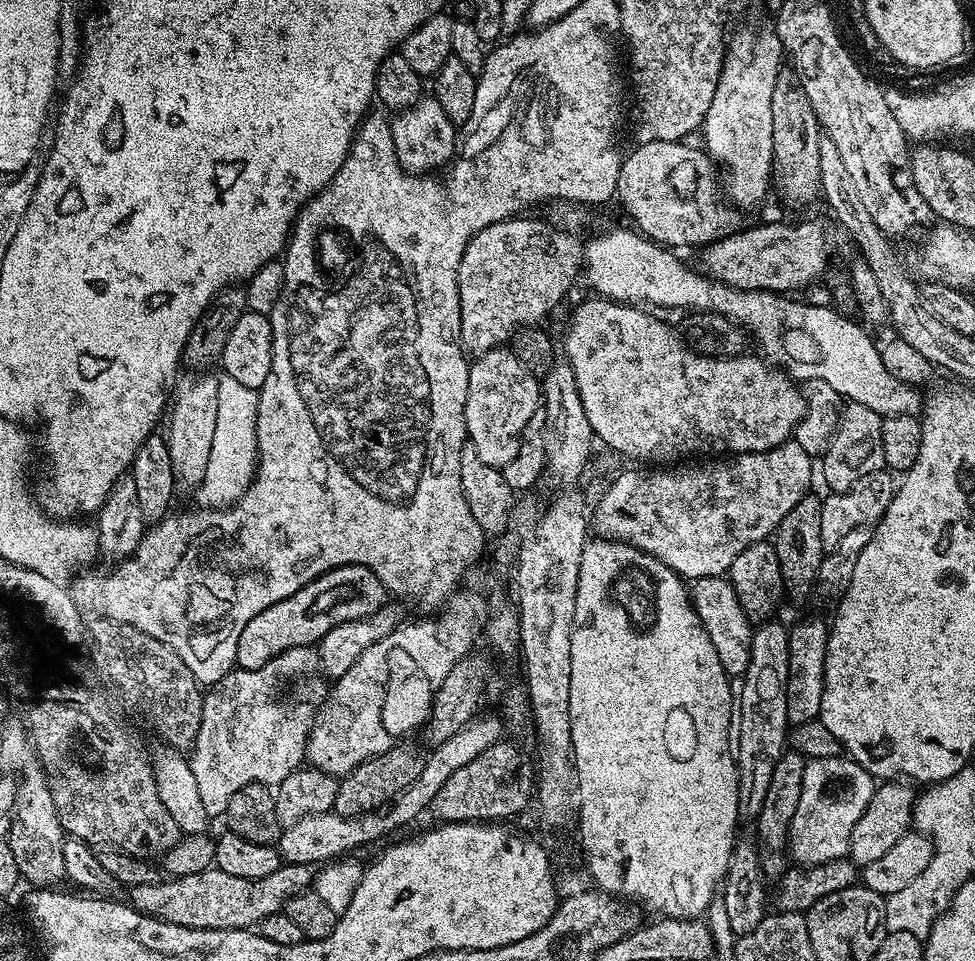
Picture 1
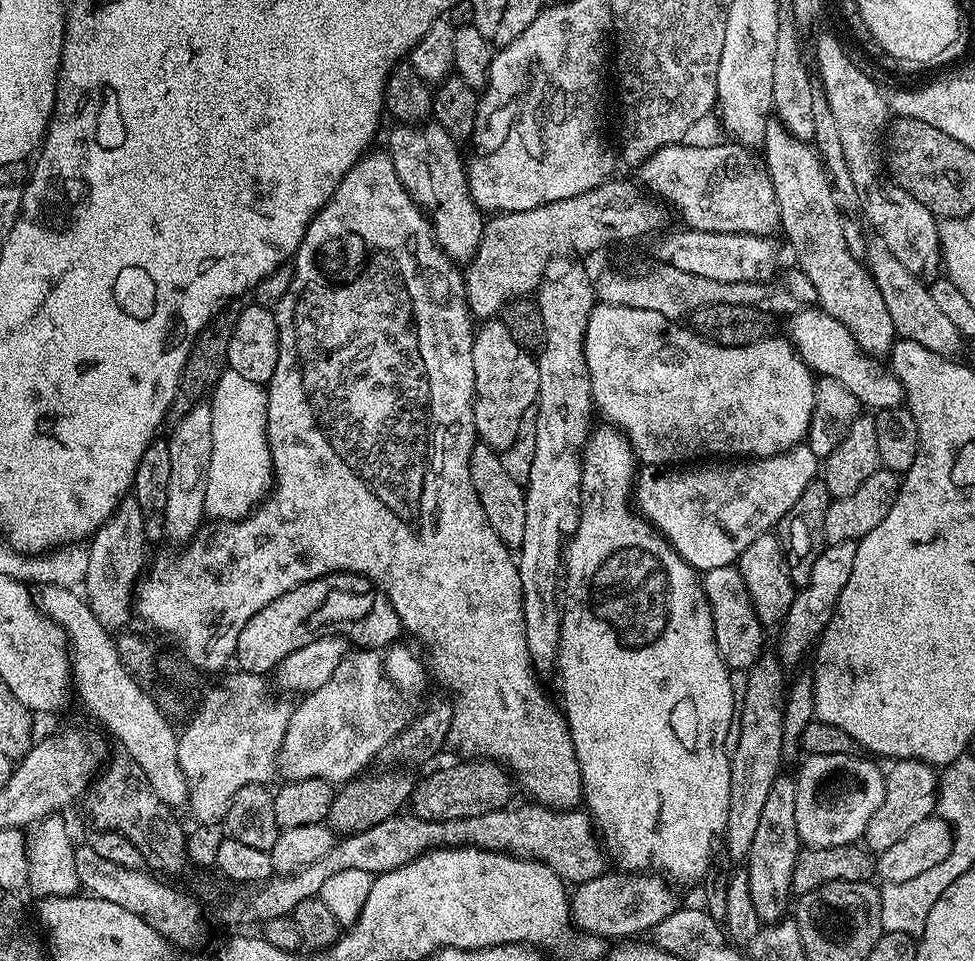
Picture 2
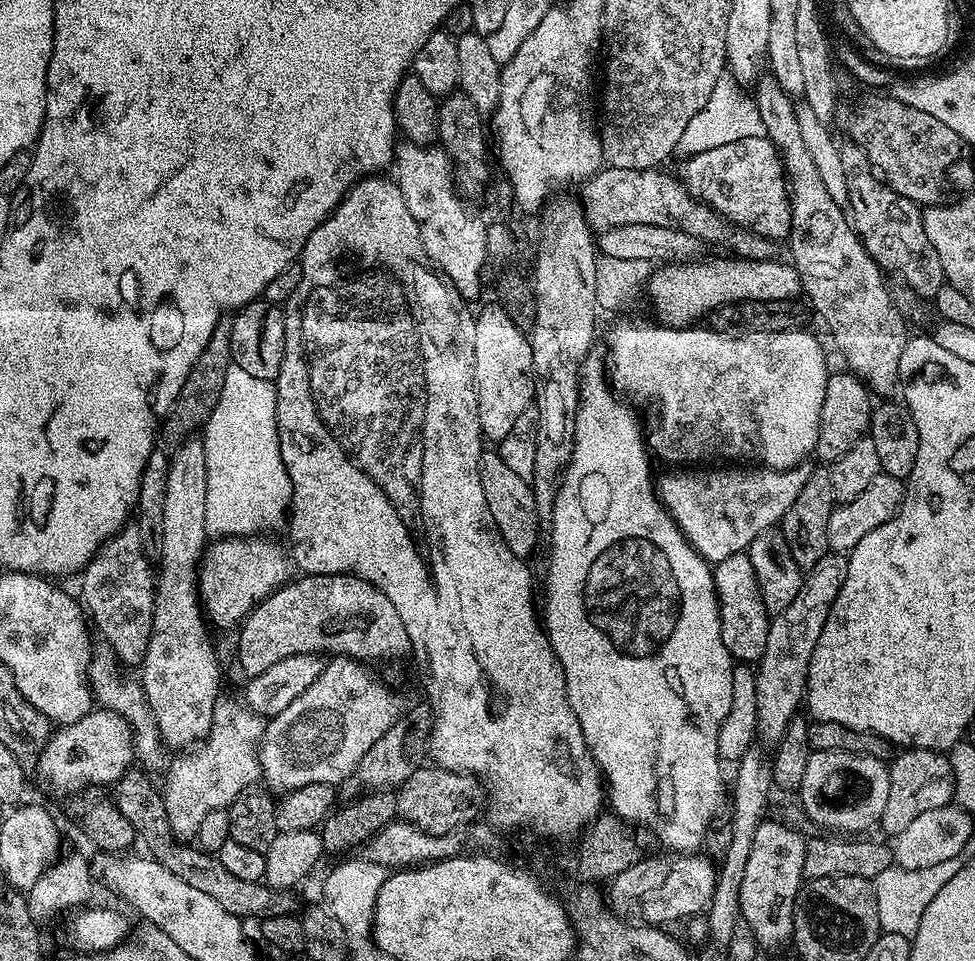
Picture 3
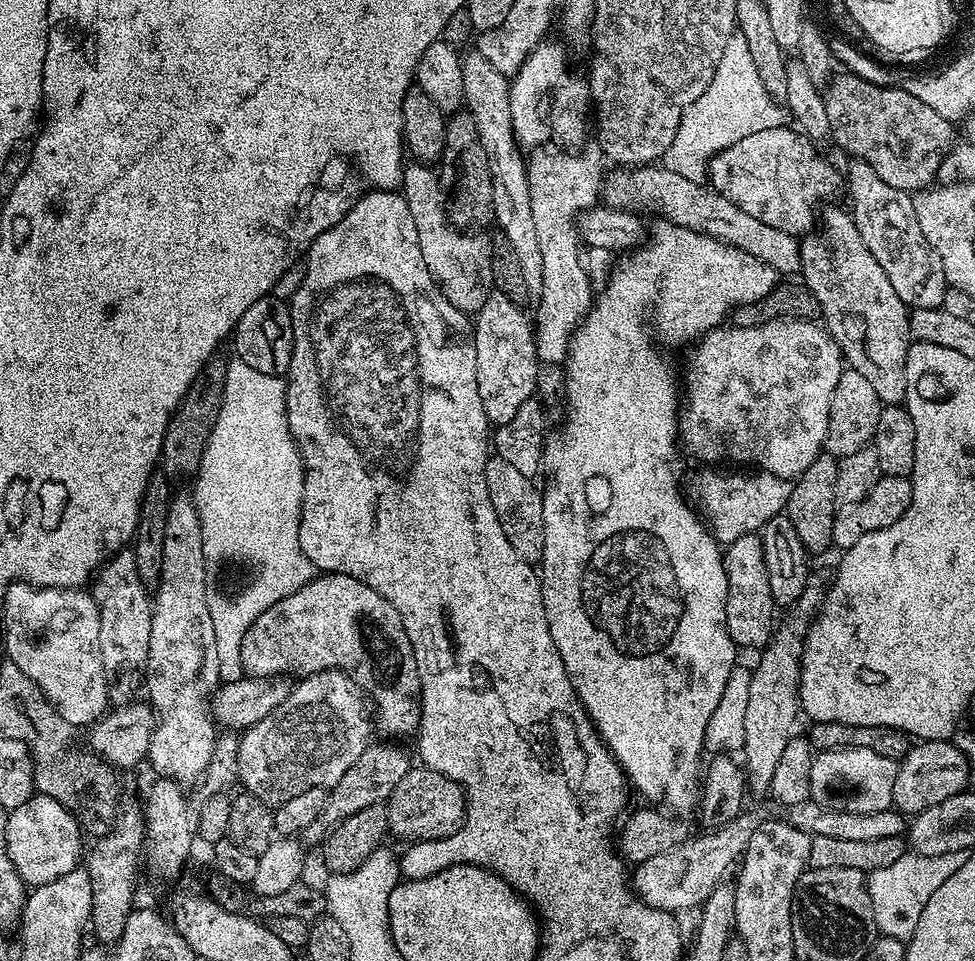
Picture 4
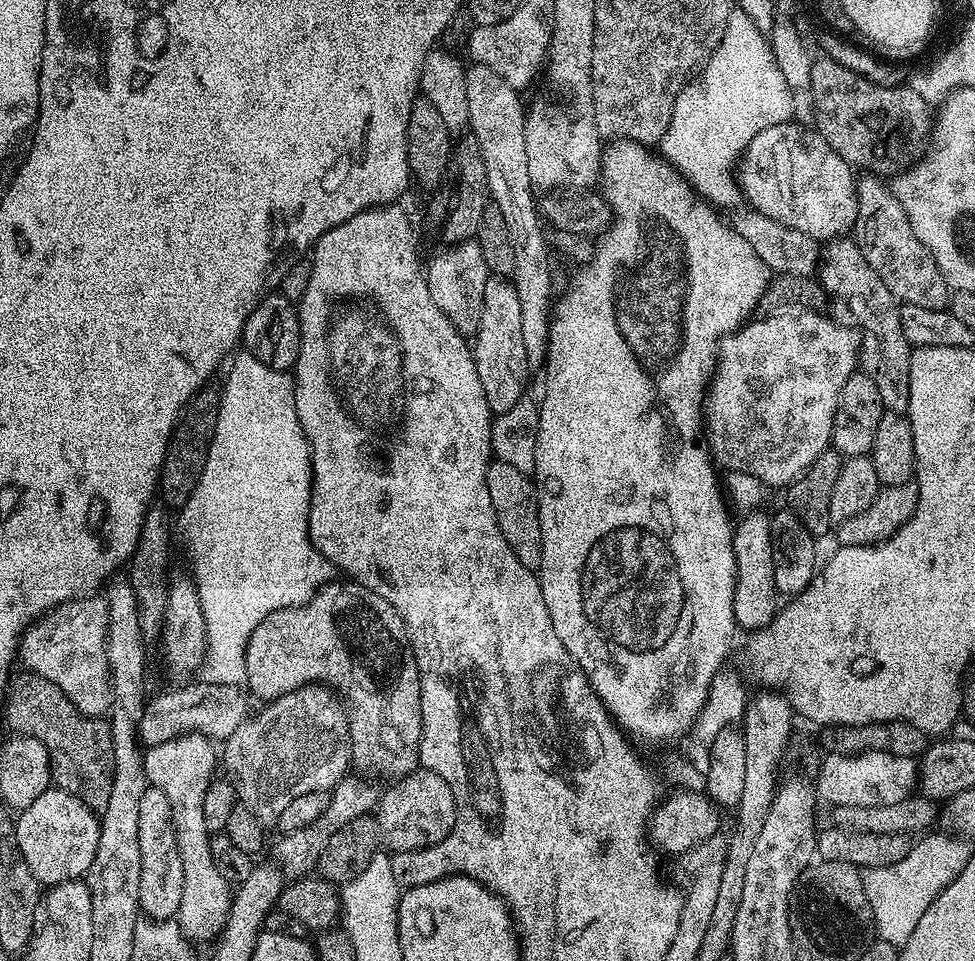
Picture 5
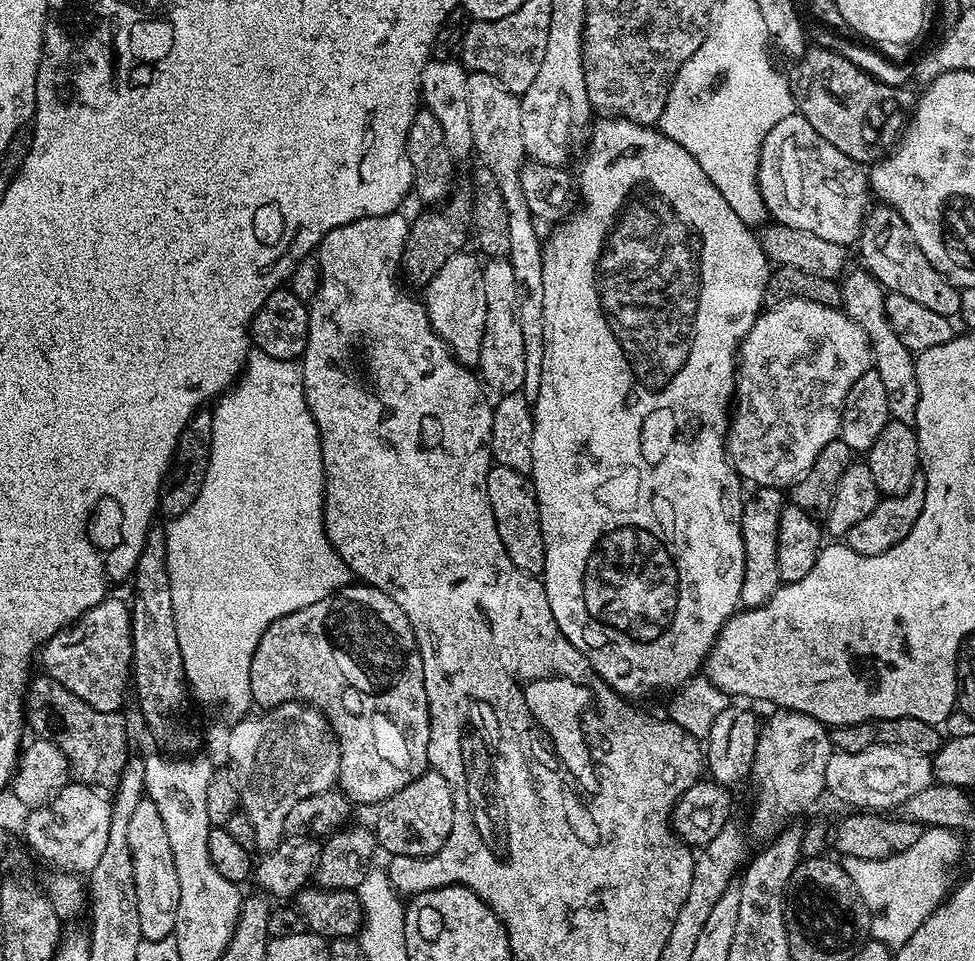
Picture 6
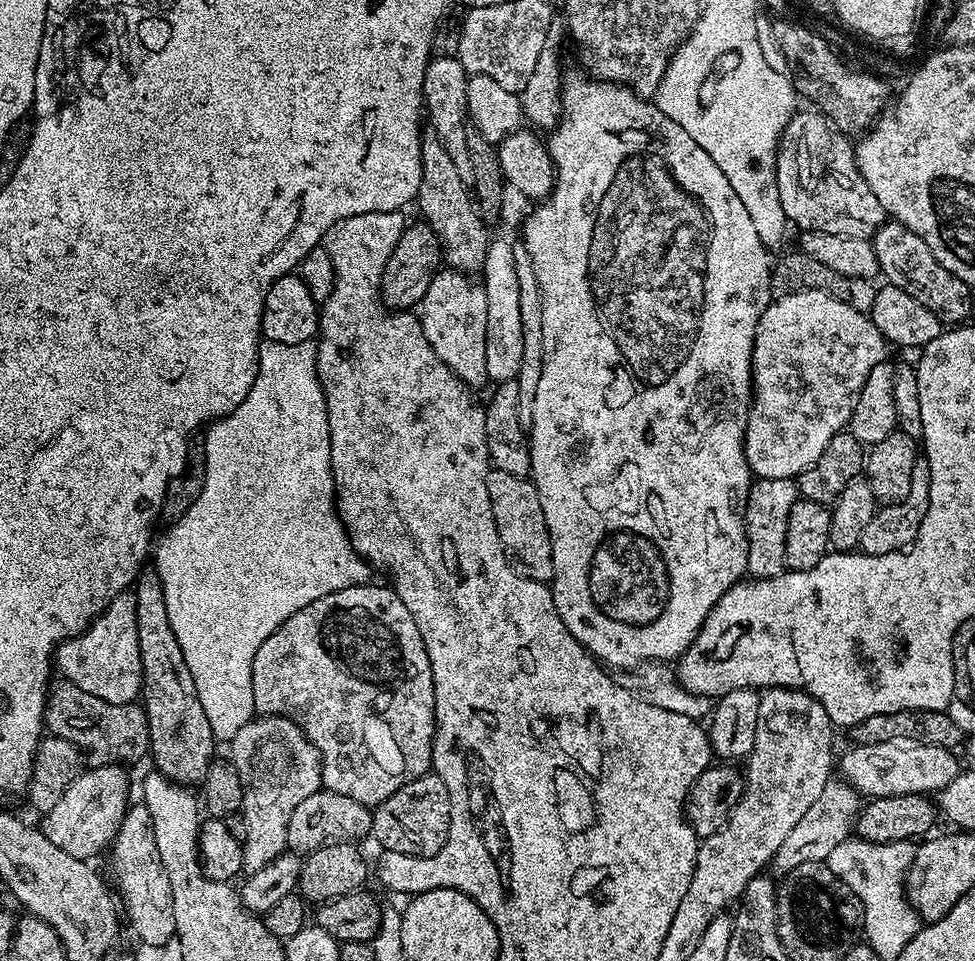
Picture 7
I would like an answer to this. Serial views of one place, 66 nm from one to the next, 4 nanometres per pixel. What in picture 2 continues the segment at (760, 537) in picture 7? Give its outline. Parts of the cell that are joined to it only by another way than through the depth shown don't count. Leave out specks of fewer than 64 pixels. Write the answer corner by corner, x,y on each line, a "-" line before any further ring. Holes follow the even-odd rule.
736,564
718,566
703,573
702,583
710,606
714,622
714,638
721,658
728,663
729,669
751,669
762,655
766,628
761,624
758,614
754,614
754,606
750,602
746,582
742,582
739,567

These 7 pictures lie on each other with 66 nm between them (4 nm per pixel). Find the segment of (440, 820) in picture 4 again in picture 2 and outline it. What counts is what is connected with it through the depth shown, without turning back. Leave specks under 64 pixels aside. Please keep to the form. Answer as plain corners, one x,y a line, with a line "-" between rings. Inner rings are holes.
472,758
460,763
464,764
444,768
413,787
411,815
423,820
461,820
496,812
499,808
507,808
513,803
514,780
501,765
483,758

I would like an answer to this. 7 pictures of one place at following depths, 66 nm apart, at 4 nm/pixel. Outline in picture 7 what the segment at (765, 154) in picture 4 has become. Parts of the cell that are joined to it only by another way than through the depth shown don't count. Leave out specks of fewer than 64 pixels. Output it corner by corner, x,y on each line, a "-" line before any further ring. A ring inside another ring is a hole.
797,111
776,149
776,185
782,210
800,230
871,240
885,224
886,213
858,170
853,141
837,132
819,111
808,111
812,112

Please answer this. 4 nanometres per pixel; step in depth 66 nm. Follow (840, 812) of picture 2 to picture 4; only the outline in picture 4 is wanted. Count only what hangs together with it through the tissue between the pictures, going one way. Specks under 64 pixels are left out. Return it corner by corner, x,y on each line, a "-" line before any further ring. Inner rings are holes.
847,748
816,752
810,766
810,799
838,812
874,814
892,808
897,761
882,758
874,750

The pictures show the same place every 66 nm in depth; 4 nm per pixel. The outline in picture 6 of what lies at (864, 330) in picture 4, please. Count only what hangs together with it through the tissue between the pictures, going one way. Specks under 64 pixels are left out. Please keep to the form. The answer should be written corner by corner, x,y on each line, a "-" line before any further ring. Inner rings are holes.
862,268
856,272
849,271
841,283
841,305
852,321
858,322
868,335
871,343
873,369
882,379
886,391
886,402
889,417
903,425
914,426
917,418
918,380
915,355
906,350
898,336
890,327
885,316
885,289
880,283

